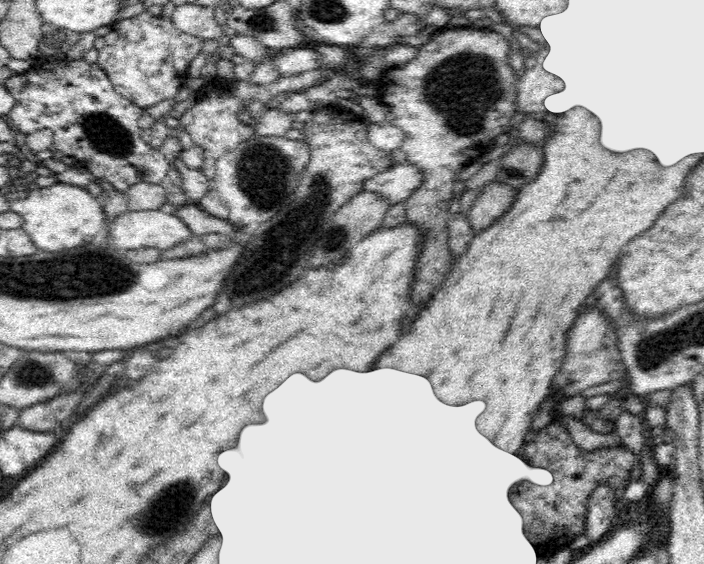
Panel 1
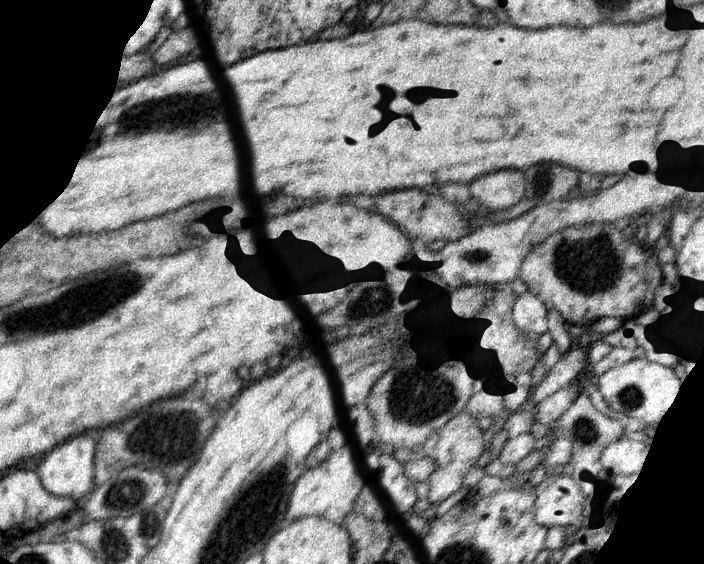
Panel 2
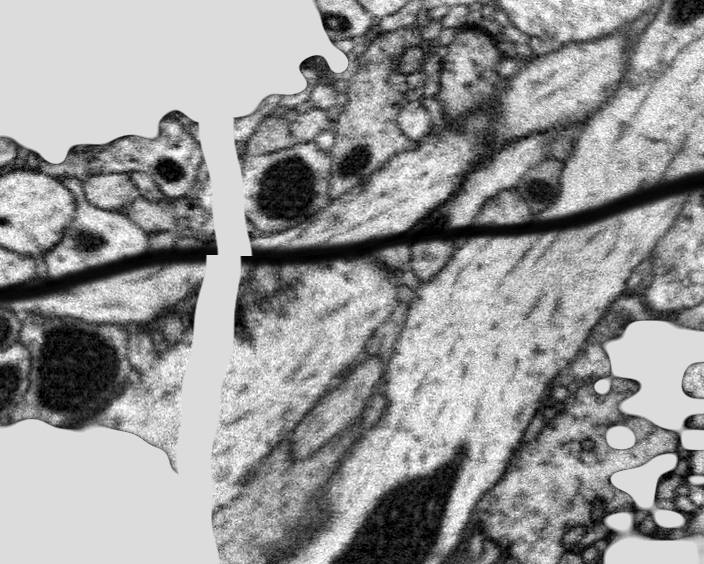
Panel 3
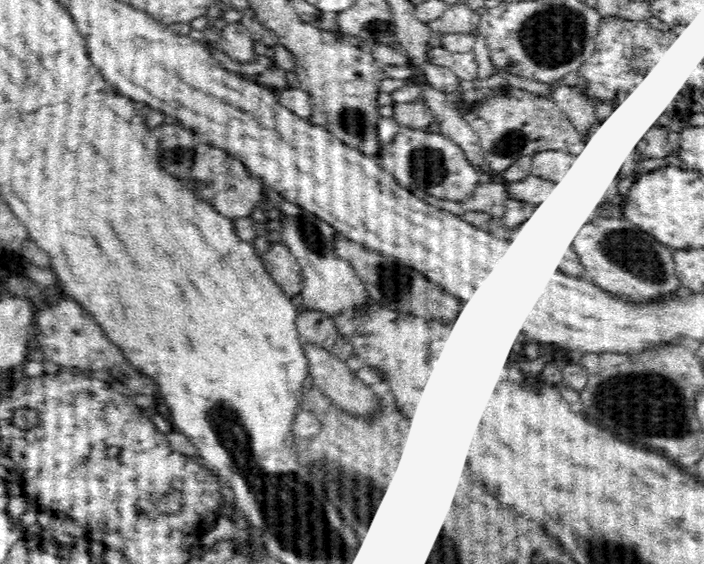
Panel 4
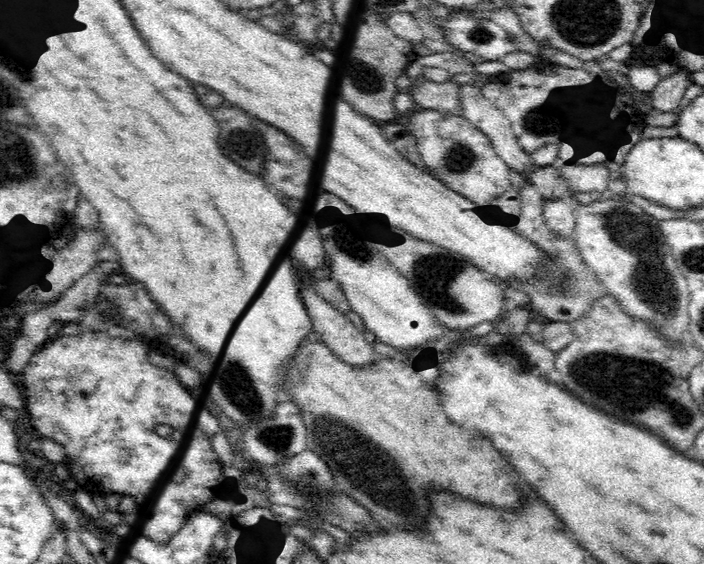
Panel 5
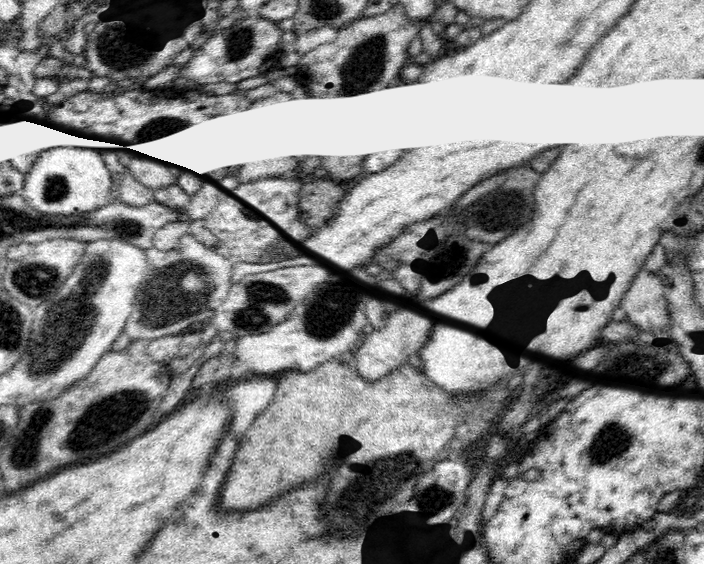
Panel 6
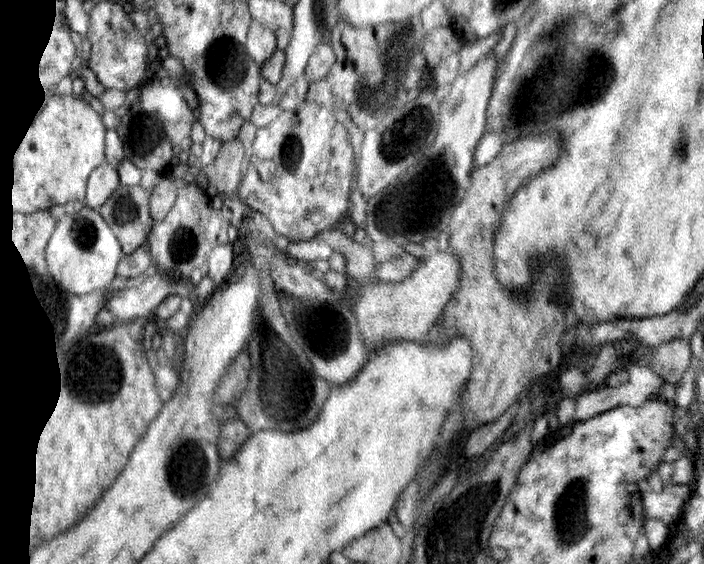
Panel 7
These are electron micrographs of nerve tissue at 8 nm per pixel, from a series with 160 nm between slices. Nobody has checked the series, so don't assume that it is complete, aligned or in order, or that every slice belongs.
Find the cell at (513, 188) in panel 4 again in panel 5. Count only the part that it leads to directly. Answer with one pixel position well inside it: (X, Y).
(585, 178)

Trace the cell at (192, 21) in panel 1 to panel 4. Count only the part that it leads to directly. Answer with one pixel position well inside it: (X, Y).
(459, 19)

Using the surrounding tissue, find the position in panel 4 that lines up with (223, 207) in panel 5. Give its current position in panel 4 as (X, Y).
(156, 222)

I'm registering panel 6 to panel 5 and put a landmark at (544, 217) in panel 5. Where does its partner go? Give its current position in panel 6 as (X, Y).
(178, 246)

